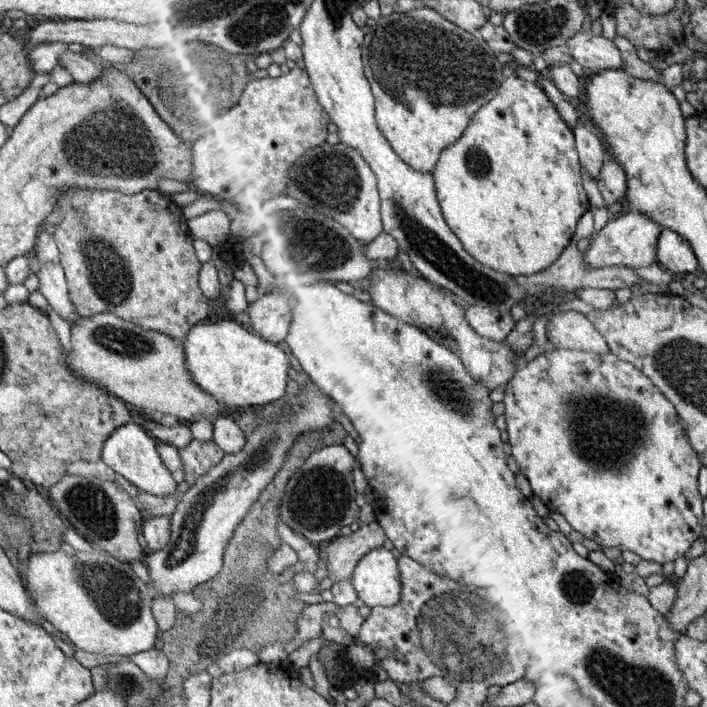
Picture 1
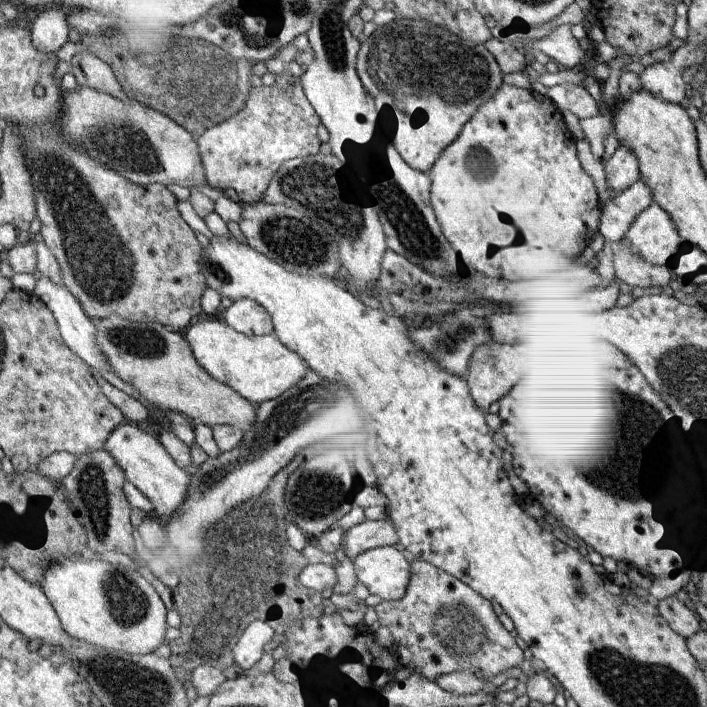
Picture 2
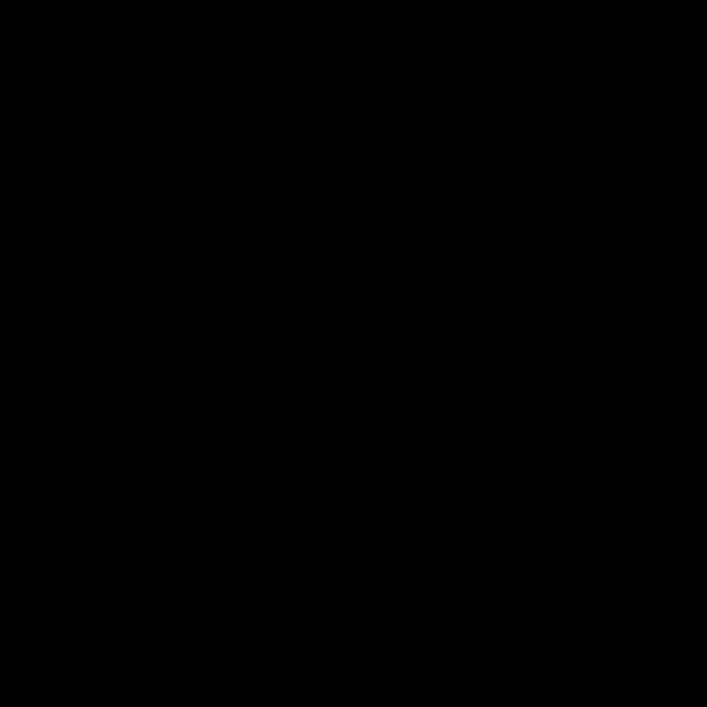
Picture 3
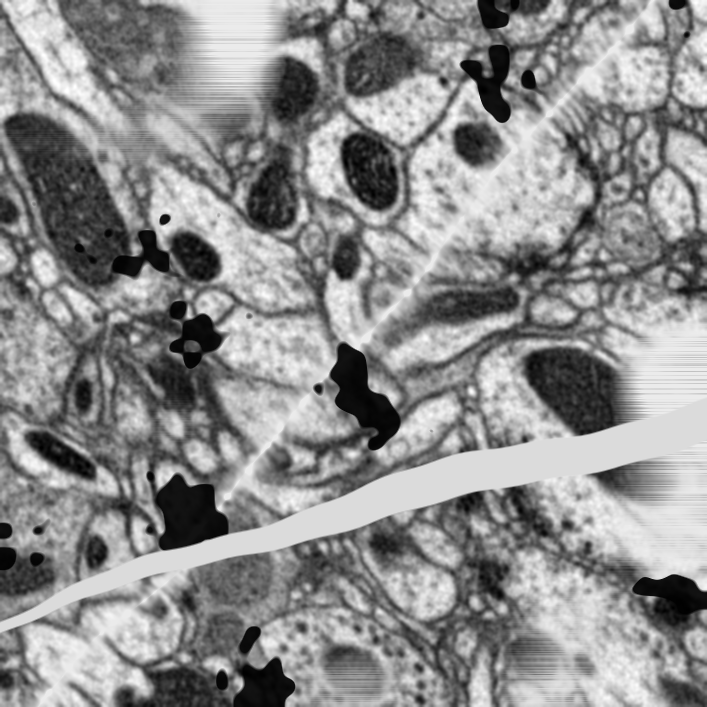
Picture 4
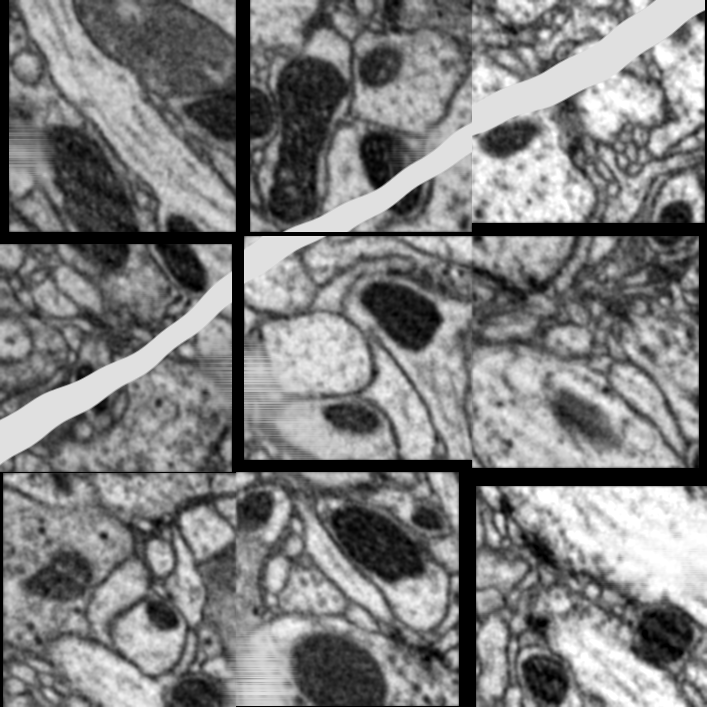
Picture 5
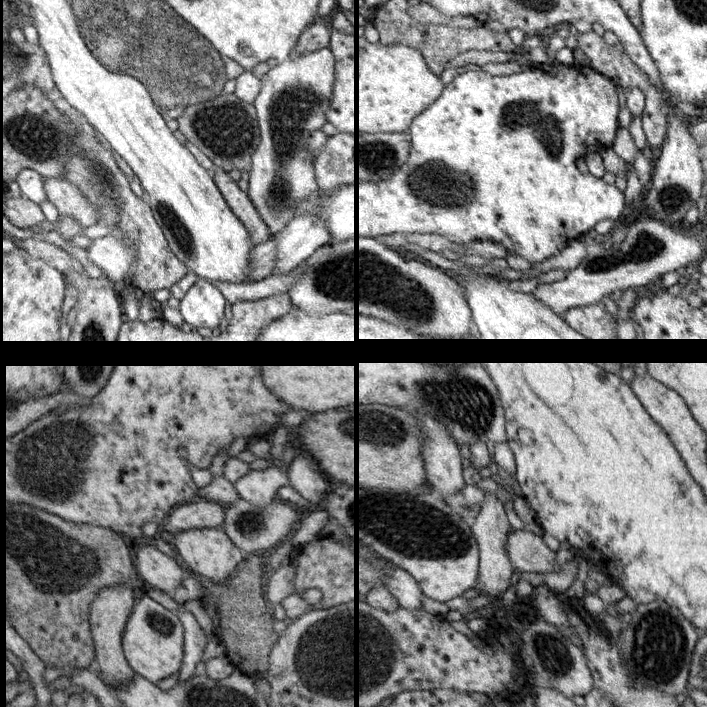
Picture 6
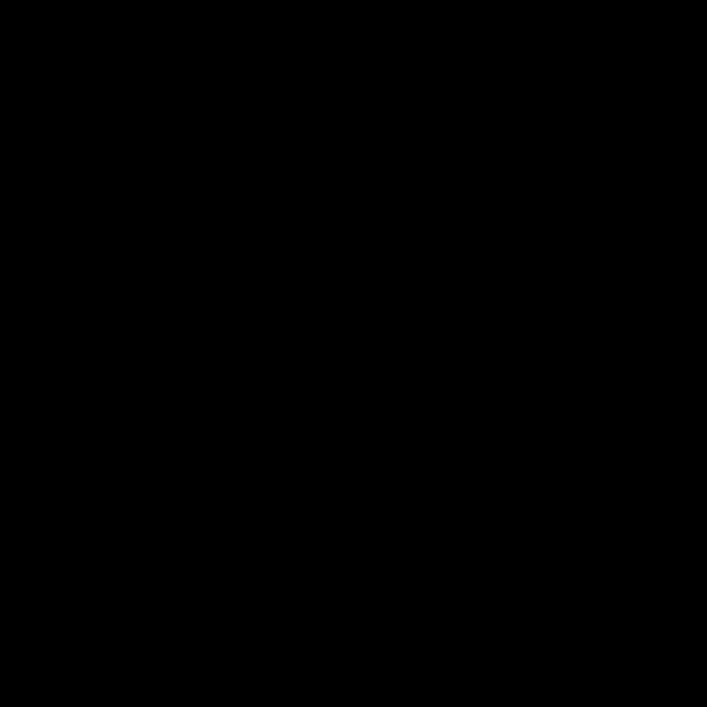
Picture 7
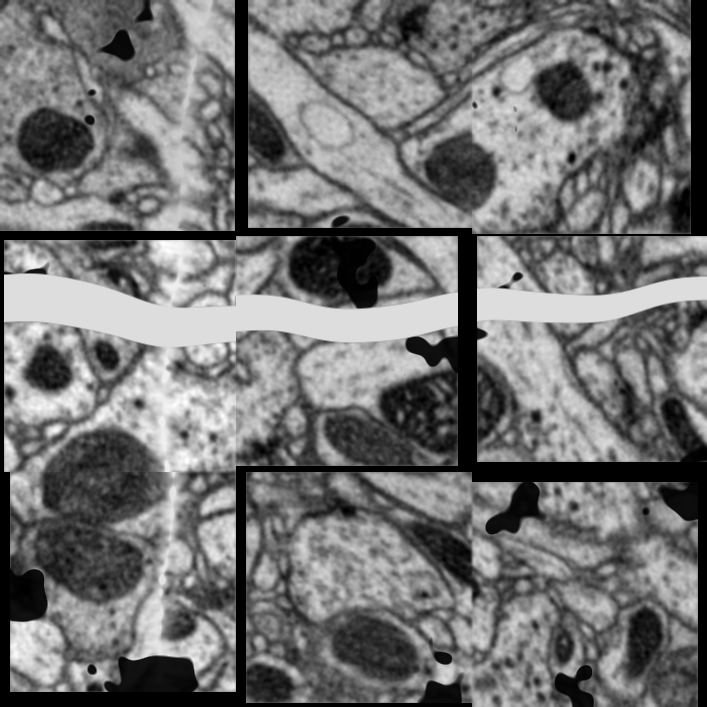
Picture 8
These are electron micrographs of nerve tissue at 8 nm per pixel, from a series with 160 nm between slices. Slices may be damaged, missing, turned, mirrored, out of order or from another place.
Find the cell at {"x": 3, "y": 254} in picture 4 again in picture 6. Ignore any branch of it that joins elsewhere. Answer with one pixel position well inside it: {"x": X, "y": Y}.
{"x": 24, "y": 214}

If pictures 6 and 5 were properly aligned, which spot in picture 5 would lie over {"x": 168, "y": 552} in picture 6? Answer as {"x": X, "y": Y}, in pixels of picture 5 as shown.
{"x": 182, "y": 550}

